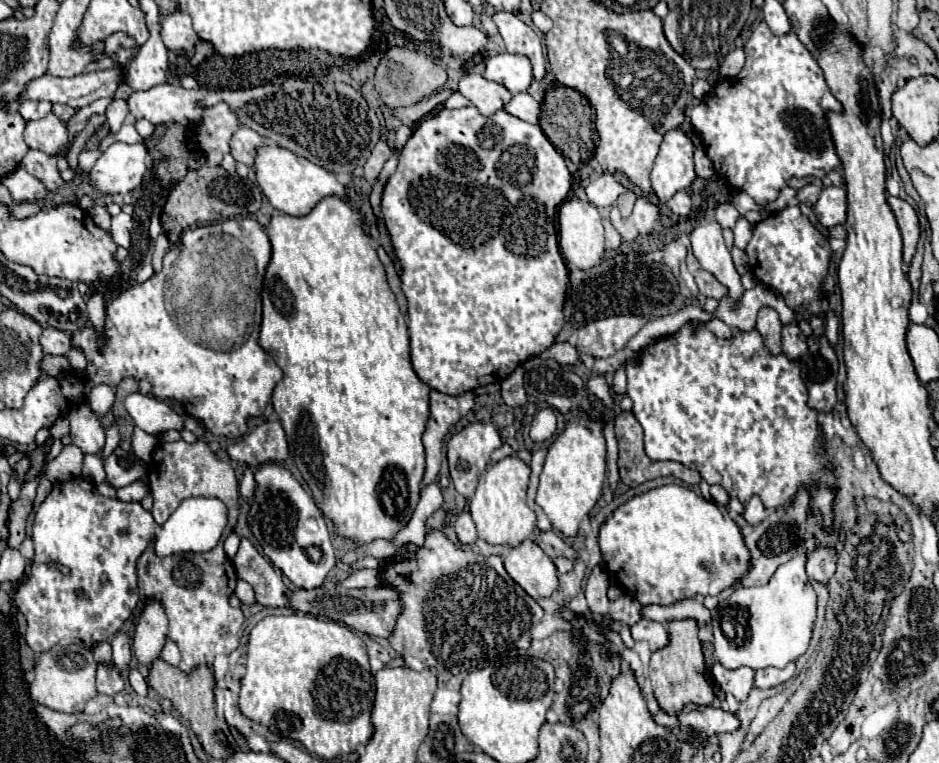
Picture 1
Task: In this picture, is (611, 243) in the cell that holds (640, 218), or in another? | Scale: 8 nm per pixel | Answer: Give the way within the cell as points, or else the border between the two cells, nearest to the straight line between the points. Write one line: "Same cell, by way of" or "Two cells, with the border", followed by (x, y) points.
Two cells, with the border (612, 223), (612, 225), (614, 225), (614, 227), (618, 230), (618, 233), (620, 233), (620, 235), (623, 237), (624, 244)

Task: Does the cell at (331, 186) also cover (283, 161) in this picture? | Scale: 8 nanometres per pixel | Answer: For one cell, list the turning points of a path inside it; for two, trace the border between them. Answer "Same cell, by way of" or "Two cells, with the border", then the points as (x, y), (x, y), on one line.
Same cell, by way of (302, 186)

